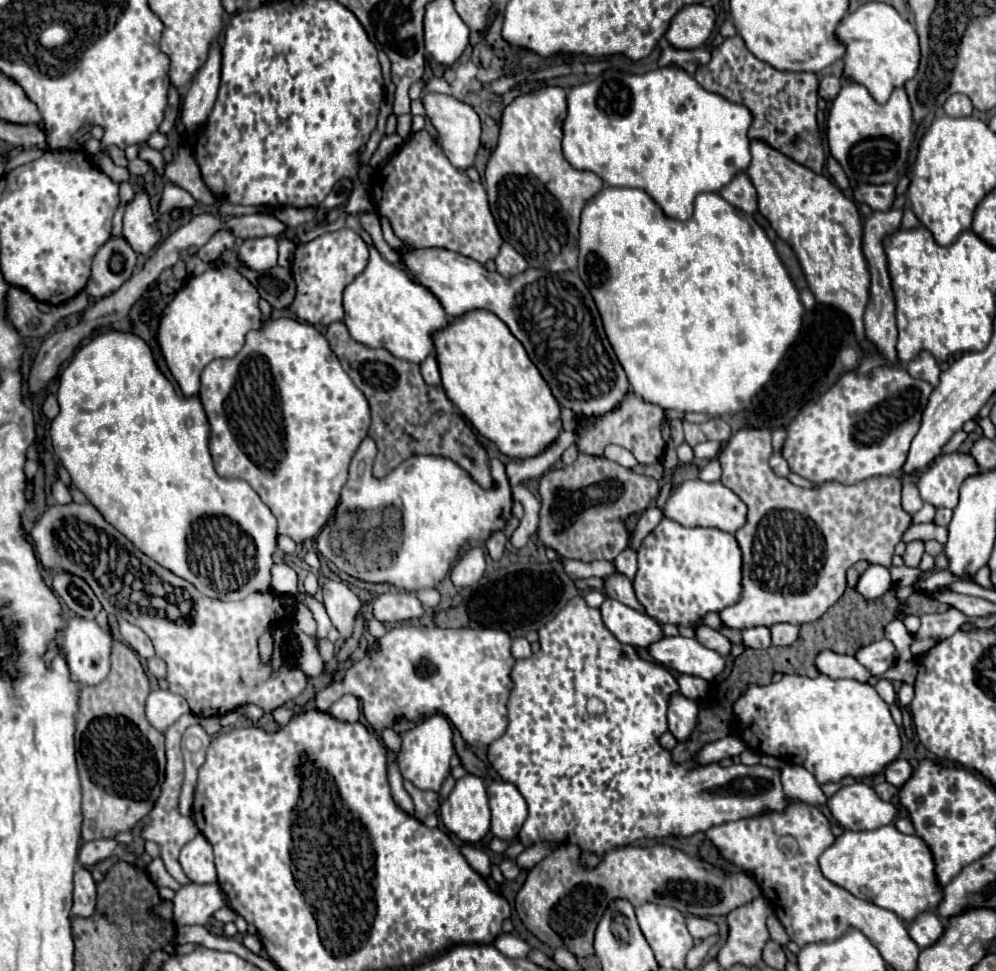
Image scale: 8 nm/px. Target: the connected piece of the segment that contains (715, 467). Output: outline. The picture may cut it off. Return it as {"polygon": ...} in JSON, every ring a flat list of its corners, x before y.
{"polygon":[[716,459,708,461,706,467,700,471,702,481,720,481,720,475,722,475,722,469,720,469,720,463]]}

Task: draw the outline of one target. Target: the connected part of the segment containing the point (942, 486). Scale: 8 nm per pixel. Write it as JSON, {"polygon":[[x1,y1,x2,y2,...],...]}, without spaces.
{"polygon":[[950,453,942,455,932,469,924,471,916,481,916,487,922,499,934,505,936,509,938,507,954,509,958,503,960,483,974,473,980,473,980,469,970,455]]}

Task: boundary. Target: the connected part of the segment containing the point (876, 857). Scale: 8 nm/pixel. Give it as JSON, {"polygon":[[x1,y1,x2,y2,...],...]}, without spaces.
{"polygon":[[884,825,872,831,846,829,836,837,836,843,820,855,820,869,826,879,844,887,858,899,866,899,882,909,894,911,908,923,920,913,936,909,942,899,930,847,922,837,904,835,894,825]]}

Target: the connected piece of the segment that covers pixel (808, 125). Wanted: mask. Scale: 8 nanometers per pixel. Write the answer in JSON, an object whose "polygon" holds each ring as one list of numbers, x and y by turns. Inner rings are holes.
{"polygon":[[740,35,724,39,722,45,712,49,712,59,704,67,698,67,694,79,704,85,706,91,718,93,734,103,742,103,752,113,750,139,764,139,770,147,778,149,792,161,822,173,826,155,822,137,816,123,816,89,818,77,814,73,778,71,772,65,756,59,744,45]]}

